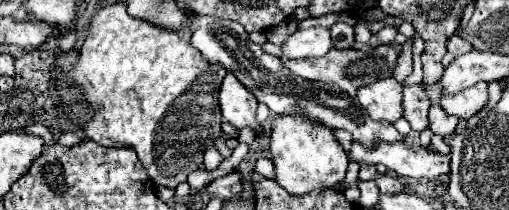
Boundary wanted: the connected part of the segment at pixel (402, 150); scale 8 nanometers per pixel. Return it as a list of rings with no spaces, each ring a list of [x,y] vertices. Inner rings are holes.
[[[352,143],[352,151],[348,153],[350,159],[356,159],[360,165],[372,163],[372,165],[386,165],[390,171],[412,177],[412,179],[424,179],[434,181],[442,175],[450,173],[450,157],[440,155],[432,151],[430,147],[416,147],[408,143],[378,143],[374,149],[366,149],[360,143]]]

